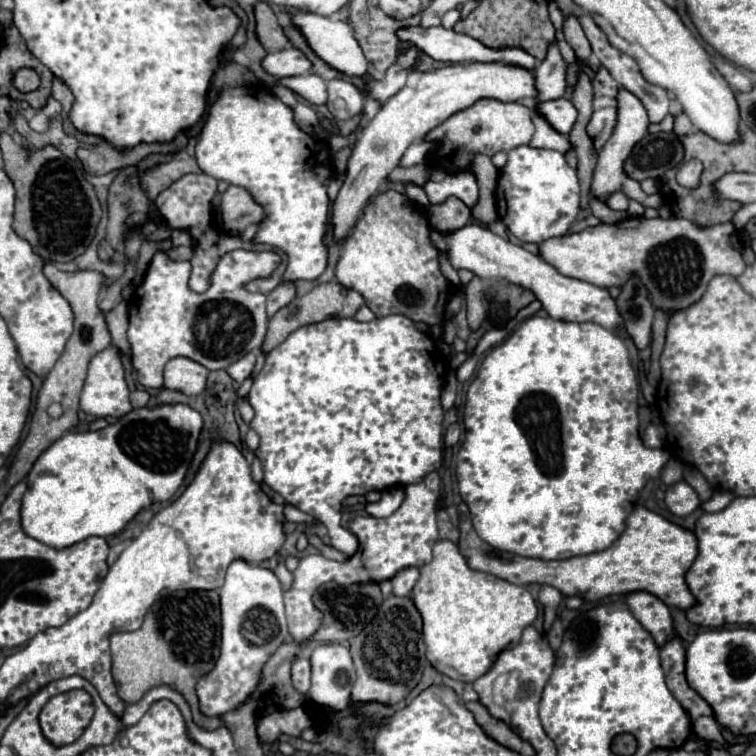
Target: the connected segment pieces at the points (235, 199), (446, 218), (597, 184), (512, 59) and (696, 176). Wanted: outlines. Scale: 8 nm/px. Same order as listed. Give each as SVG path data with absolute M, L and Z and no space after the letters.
M230 186L220 202L222 228L228 234L242 234L250 224L260 222L262 208L240 186Z
M450 196L444 204L434 206L434 210L436 210L436 218L430 220L430 224L440 234L448 234L458 228L464 228L472 218L472 210L460 198L454 196Z
M620 90L616 100L618 100L618 122L616 122L616 128L614 128L610 140L608 140L608 142L602 146L602 150L598 152L598 164L596 164L596 168L594 168L592 186L590 186L590 196L592 196L592 198L598 198L598 200L602 200L602 202L606 202L606 198L608 198L612 192L622 192L622 194L626 194L628 198L638 200L638 202L644 204L644 206L654 206L654 208L658 208L658 206L660 206L660 196L658 196L658 194L656 194L656 196L644 194L642 188L640 188L640 184L638 184L636 180L628 178L628 176L626 176L626 170L624 170L624 162L626 162L626 158L630 156L632 148L634 148L634 146L646 136L646 132L648 132L648 124L650 124L650 122L648 122L646 110L644 110L642 102L640 102L634 94L630 94L630 92L626 92L626 90Z
M420 26L404 28L404 30L398 30L398 38L414 42L424 54L428 54L434 60L442 60L442 62L500 62L500 64L510 64L510 66L518 66L524 70L534 70L534 66L536 66L536 58L530 56L522 48L514 48L514 46L490 48L490 46L484 46L482 42L478 42L476 38L458 34L454 30L446 30L442 26L438 26L438 28L420 28Z
M690 160L684 162L676 174L676 180L684 188L698 188L700 184L700 174L702 174L702 162L700 160Z

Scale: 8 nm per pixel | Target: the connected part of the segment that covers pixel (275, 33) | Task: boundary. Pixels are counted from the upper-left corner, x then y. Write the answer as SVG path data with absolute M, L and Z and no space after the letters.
M258 2L256 8L256 30L258 30L258 38L262 42L262 46L266 50L284 50L290 48L290 40L286 38L282 26L278 26L278 18L272 12L270 4L266 2Z

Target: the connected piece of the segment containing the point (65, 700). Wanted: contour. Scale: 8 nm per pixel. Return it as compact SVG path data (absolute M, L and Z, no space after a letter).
M70 690L46 702L40 712L40 728L52 744L64 746L86 730L92 716L94 706L90 694L86 690Z

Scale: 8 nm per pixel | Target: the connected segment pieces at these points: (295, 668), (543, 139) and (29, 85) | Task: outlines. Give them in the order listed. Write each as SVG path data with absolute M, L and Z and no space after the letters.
M296 658L292 662L292 684L298 692L306 694L310 688L310 662L308 658Z
M534 110L534 114L532 114L532 122L534 122L534 126L536 126L536 132L534 132L534 138L532 138L530 146L534 146L534 148L558 150L560 154L566 154L568 150L572 150L572 144L570 144L568 136L556 132L556 130L548 124L548 120L546 120L542 114L538 114L536 110Z
M22 68L16 72L14 76L14 86L20 90L20 92L30 92L30 90L36 90L40 84L40 76L30 70L30 68Z

